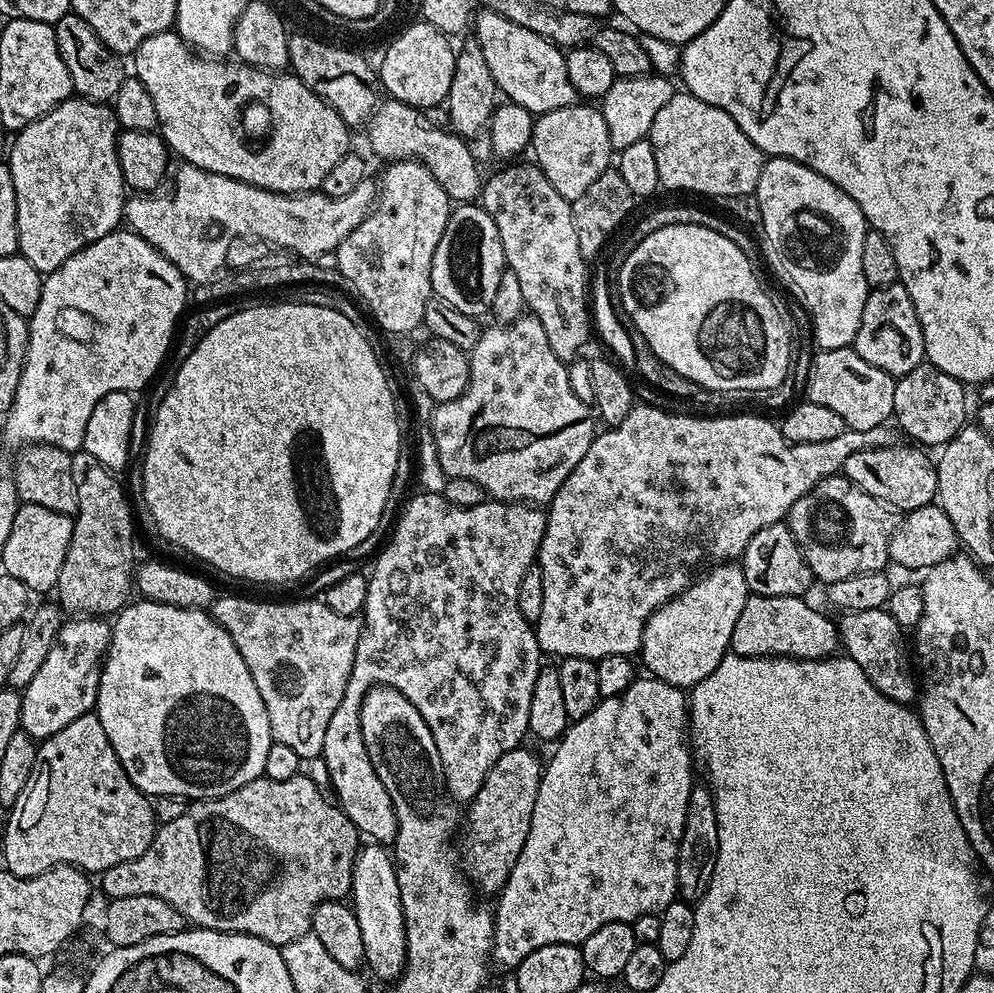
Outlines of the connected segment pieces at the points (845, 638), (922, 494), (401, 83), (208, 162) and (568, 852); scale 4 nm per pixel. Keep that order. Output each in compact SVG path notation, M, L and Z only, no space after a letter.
M887 609L878 610L864 610L854 611L852 613L845 613L838 622L840 629L841 645L844 647L845 653L851 657L852 660L858 662L862 666L863 672L872 682L880 693L886 694L892 701L897 701L899 704L913 703L918 696L918 684L915 675L910 672L910 652L906 650L904 640L904 630L900 628L895 622L894 618L890 617Z
M893 442L884 448L858 450L846 458L842 472L862 490L866 490L866 494L907 514L918 506L926 506L936 500L936 465L923 447L903 443Z
M417 22L409 26L405 32L400 32L388 44L384 57L378 63L378 84L391 99L409 104L421 110L432 110L447 101L450 94L450 82L454 78L454 66L456 65L457 49L452 48L453 41L434 26L423 22Z
M175 30L159 32L134 54L134 74L154 98L158 114L158 131L165 144L181 157L183 163L193 164L207 172L229 176L271 192L315 192L322 178L334 170L338 158L350 150L350 126L342 122L338 110L330 106L306 82L288 70L265 70L249 64L231 62L224 58L209 58L188 47Z
M638 678L630 686L626 686L626 690L622 690L622 694L614 694L601 699L600 703L594 706L594 710L590 710L590 714L586 714L586 718L574 720L564 731L564 735L555 745L557 747L552 752L552 757L546 760L540 773L540 785L538 786L538 798L534 802L534 814L530 818L530 834L526 834L526 846L522 846L522 854L518 854L518 862L514 862L514 870L510 870L510 878L504 883L503 888L498 893L496 908L494 907L494 923L492 925L492 960L500 963L502 967L508 970L514 970L523 960L530 954L534 954L534 950L538 950L542 946L550 946L551 944L583 944L586 938L590 938L590 934L594 934L594 930L598 930L598 926L606 926L606 922L631 922L637 920L640 916L645 916L651 912L657 914L664 911L666 906L670 906L672 900L677 899L676 883L678 882L678 846L682 838L682 830L686 822L686 810L690 802L690 794L694 787L692 781L692 768L694 769L694 756L690 751L690 729L688 726L688 696L685 689L675 688L673 684L667 684L655 678Z

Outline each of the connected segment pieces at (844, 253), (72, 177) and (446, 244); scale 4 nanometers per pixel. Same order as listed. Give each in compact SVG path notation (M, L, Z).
M784 156L765 159L755 196L762 210L759 227L764 230L781 270L796 287L795 299L810 314L815 347L820 350L849 347L856 339L858 326L862 326L862 306L866 306L869 293L866 274L862 274L862 242L866 231L862 210L834 182Z
M69 98L15 133L6 163L16 191L18 252L40 273L58 270L66 258L121 227L126 203L116 149L121 131L107 103Z
M464 202L453 207L448 214L446 230L442 230L438 250L434 250L430 270L434 295L462 310L462 314L483 317L483 312L489 311L505 269L502 238L498 238L494 218L490 218L485 208L476 202Z

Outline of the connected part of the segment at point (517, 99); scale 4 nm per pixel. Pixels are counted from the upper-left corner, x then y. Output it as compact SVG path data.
M480 8L475 13L474 39L482 46L497 89L503 95L505 92L511 103L533 114L577 103L574 86L570 86L570 74L566 74L566 55L552 41L534 34L534 30L526 30L526 26L518 26L518 22L510 22L510 18L502 18L502 14L494 14L489 8Z

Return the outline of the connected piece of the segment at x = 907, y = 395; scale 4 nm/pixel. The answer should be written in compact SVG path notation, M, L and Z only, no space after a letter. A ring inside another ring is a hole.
M927 362L914 366L910 374L896 380L892 411L895 427L900 427L909 436L905 436L909 441L932 450L939 449L948 444L960 428L965 427L964 415L968 412L968 400L964 392L965 385L950 378L950 374L938 370L938 366Z

